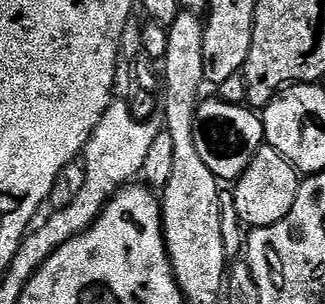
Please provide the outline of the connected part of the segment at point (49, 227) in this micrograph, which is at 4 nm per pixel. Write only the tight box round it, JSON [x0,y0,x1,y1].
[20,101,162,263]

